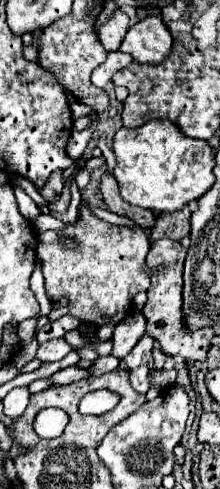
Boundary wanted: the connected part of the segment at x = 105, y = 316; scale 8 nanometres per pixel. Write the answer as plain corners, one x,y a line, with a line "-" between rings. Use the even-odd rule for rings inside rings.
82,200
74,224
38,236
36,256
42,260
46,294
50,300
66,298
70,314
80,318
84,324
116,326
124,316
128,316
132,298
150,286
146,266
148,250
150,242
140,226
126,228
102,222
-
60,236
68,236
74,244
60,244

